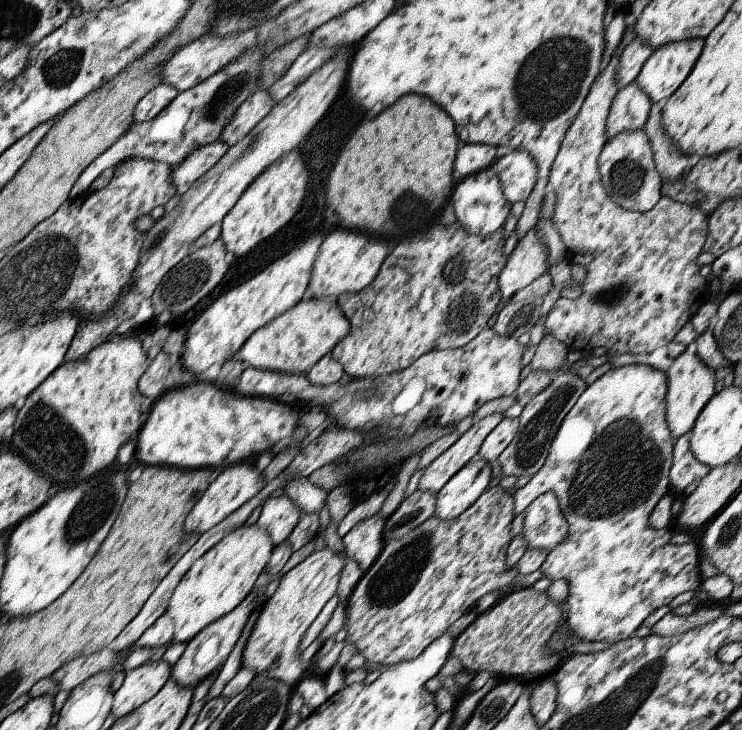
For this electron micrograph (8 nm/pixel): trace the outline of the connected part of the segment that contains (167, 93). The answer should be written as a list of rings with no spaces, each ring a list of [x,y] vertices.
[[[166,83],[154,87],[138,104],[133,112],[133,122],[143,123],[158,116],[178,96],[178,89]]]

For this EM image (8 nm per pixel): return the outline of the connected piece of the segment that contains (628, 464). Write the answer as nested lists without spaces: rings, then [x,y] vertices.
[[[636,363],[610,369],[594,383],[588,385],[586,390],[582,391],[580,398],[574,403],[574,406],[568,411],[568,414],[566,414],[561,422],[542,468],[535,475],[529,477],[529,481],[523,487],[520,487],[512,494],[514,497],[513,507],[515,516],[525,511],[526,507],[541,494],[551,492],[556,495],[561,511],[569,524],[569,529],[565,539],[548,553],[547,559],[539,569],[543,572],[543,576],[552,581],[564,579],[568,583],[569,593],[564,602],[566,605],[565,622],[571,628],[574,635],[588,642],[605,642],[608,645],[613,645],[618,641],[627,639],[634,634],[634,631],[641,626],[644,619],[651,612],[654,612],[656,608],[670,604],[682,592],[688,592],[688,590],[696,591],[702,584],[701,568],[699,567],[702,560],[700,547],[692,542],[673,547],[670,540],[672,540],[672,536],[675,533],[674,527],[653,529],[649,523],[650,513],[654,510],[658,501],[666,493],[672,491],[671,482],[669,481],[669,470],[671,469],[673,448],[677,439],[672,436],[667,423],[665,405],[667,386],[667,373],[659,369],[652,369],[652,366],[648,364]]]

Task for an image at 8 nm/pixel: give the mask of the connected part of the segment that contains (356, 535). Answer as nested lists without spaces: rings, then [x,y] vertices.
[[[378,513],[359,521],[342,537],[344,554],[356,560],[366,571],[384,547],[383,530],[386,519]]]

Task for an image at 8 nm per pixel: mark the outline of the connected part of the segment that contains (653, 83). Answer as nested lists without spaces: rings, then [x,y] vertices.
[[[694,37],[693,39],[679,40],[660,45],[648,57],[640,74],[635,78],[636,84],[644,90],[652,103],[667,101],[675,90],[688,78],[690,71],[694,68],[698,57],[701,55],[705,45],[705,39]]]

